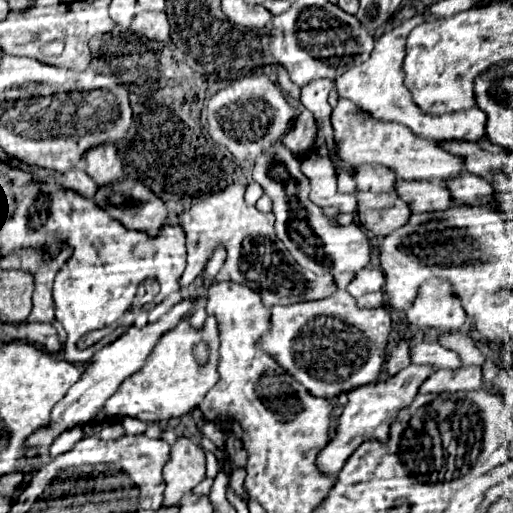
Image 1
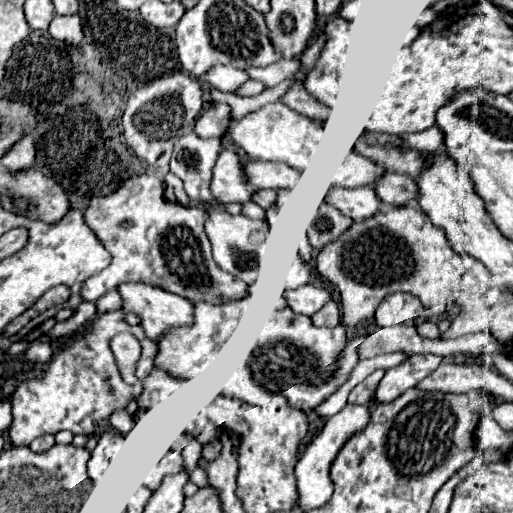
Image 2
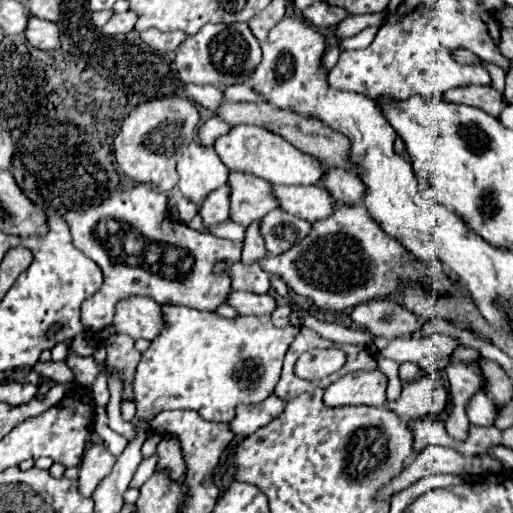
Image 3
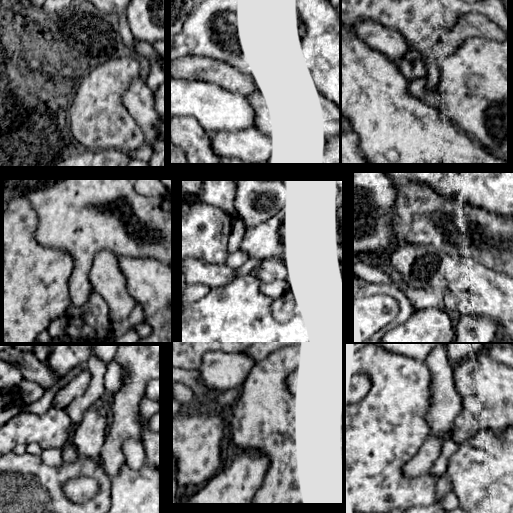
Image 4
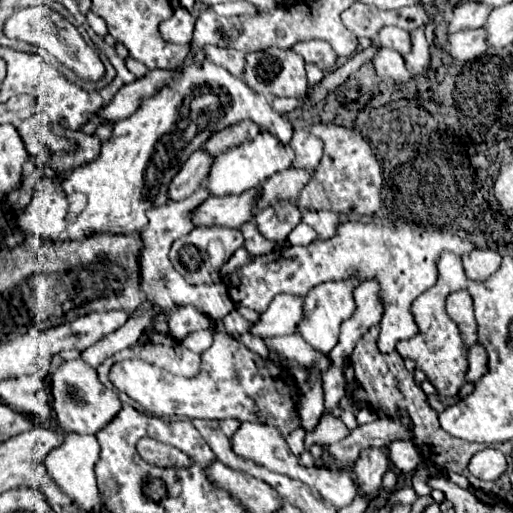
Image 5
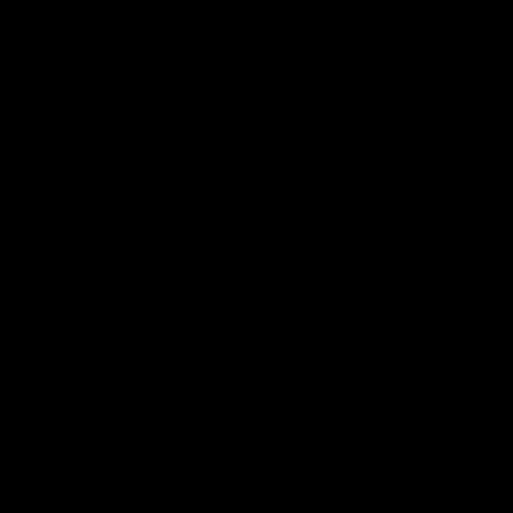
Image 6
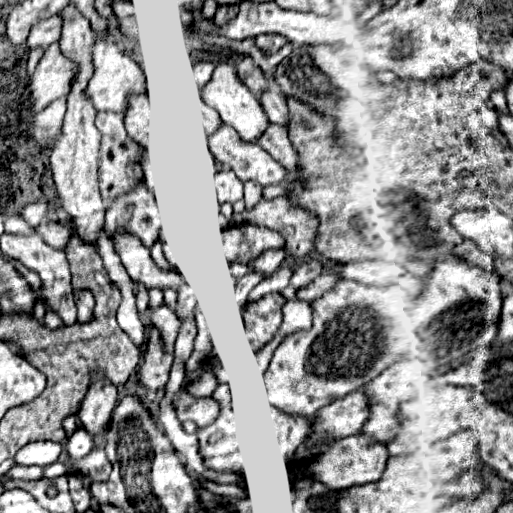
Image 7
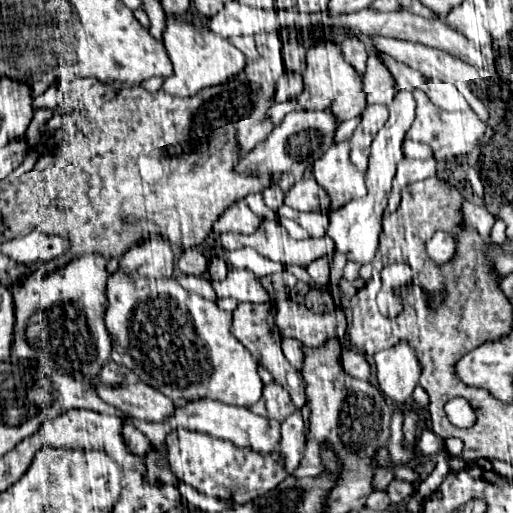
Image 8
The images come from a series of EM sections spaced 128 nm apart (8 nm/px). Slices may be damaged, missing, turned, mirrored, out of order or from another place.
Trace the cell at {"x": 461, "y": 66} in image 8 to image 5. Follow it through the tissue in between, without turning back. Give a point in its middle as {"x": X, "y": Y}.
{"x": 417, "y": 60}

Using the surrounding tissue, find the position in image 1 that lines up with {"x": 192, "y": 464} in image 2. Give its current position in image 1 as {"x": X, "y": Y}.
{"x": 204, "y": 454}

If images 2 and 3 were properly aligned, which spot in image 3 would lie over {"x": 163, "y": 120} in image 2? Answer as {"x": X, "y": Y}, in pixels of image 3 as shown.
{"x": 168, "y": 144}

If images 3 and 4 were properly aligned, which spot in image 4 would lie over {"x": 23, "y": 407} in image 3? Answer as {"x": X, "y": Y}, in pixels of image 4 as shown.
{"x": 11, "y": 389}

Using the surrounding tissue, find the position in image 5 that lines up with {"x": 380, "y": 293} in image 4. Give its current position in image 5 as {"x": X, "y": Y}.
{"x": 129, "y": 359}

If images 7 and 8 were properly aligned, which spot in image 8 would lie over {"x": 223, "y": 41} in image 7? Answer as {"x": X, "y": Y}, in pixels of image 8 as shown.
{"x": 317, "y": 35}

